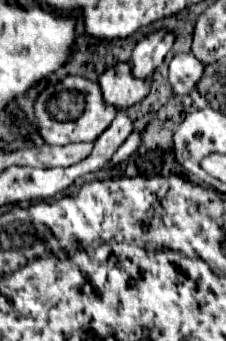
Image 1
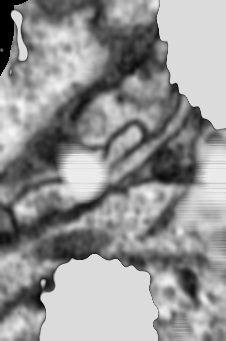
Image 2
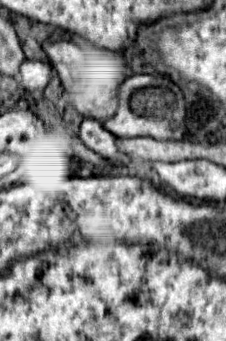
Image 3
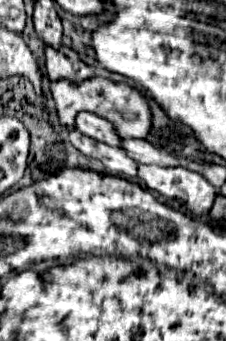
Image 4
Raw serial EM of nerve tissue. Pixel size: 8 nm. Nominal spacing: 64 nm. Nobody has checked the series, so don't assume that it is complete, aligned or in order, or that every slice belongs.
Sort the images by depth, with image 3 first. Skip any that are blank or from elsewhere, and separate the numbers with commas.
3, 1, 2, 4

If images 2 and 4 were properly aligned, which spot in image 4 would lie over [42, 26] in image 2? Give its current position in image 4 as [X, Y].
[179, 7]

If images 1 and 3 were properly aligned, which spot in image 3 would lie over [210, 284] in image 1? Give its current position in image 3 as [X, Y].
[16, 285]

